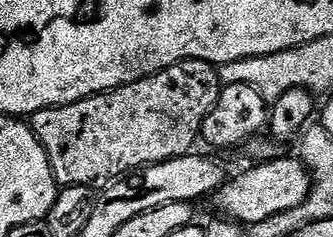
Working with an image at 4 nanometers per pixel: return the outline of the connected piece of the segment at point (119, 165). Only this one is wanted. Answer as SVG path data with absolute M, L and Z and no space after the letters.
M183 59L181 63L173 63L163 71L146 75L123 87L101 91L99 95L89 95L87 99L63 107L45 107L43 111L29 116L28 126L40 141L59 185L105 189L140 167L191 154L195 150L194 142L199 142L204 121L208 113L212 113L223 86L215 64L205 63L202 59Z

